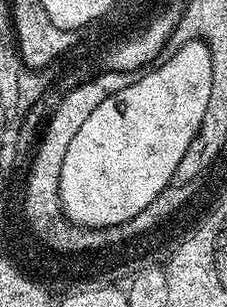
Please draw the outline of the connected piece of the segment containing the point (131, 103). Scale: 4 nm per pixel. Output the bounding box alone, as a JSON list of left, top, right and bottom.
[60,41,211,229]

